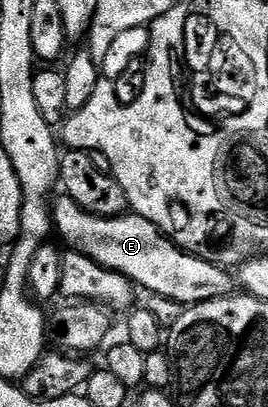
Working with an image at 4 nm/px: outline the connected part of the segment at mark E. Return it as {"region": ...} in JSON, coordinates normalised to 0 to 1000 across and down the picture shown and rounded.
{"region":[[[228,482],[220,491],[194,504],[194,548],[205,570],[224,570],[228,587],[254,600],[250,609],[351,636],[388,661],[422,661],[474,681],[496,703],[690,754],[731,749],[743,740],[869,727],[873,681],[851,673],[862,668],[847,658],[672,612],[541,533],[489,518],[444,533],[369,533],[276,499],[276,489]]]}

